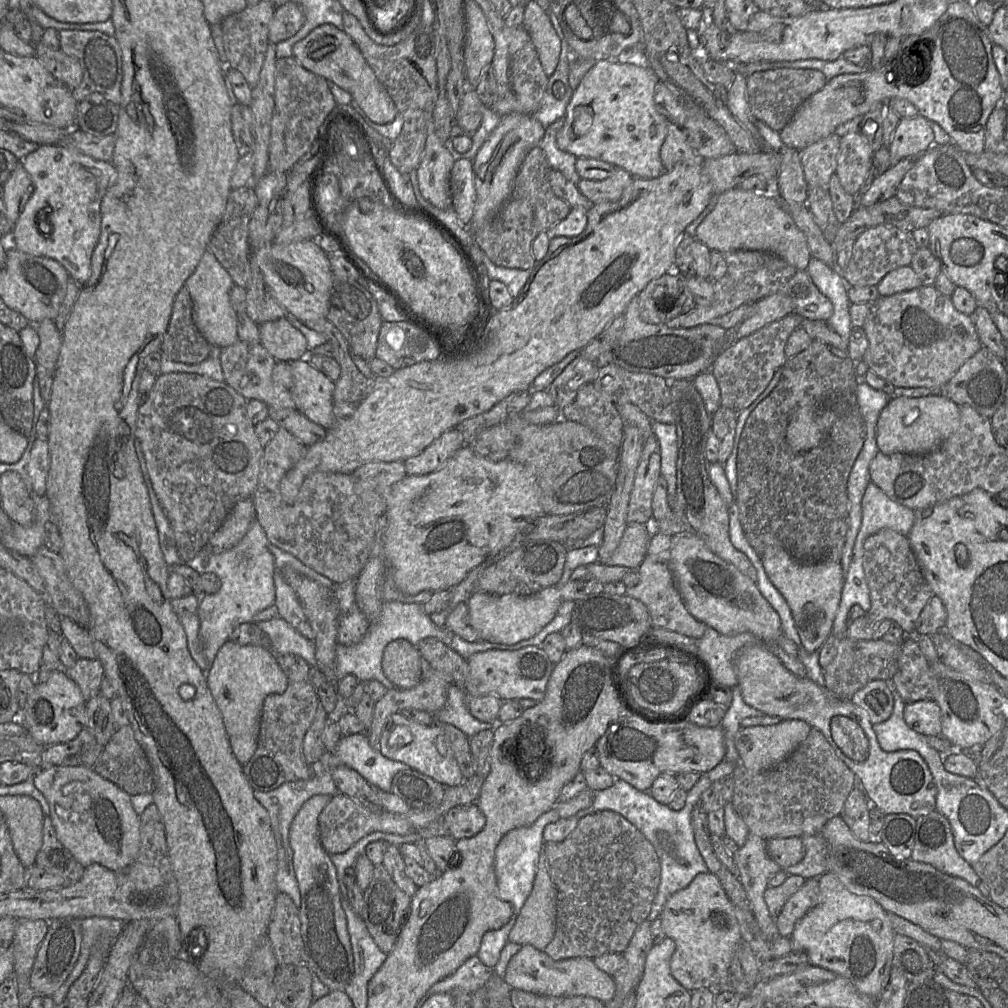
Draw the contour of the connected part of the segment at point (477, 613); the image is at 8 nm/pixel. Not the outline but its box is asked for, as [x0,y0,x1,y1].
[467,566,603,645]

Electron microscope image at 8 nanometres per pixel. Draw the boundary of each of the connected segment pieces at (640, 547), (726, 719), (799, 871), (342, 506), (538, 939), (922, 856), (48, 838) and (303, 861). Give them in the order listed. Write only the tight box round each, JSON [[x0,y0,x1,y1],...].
[[606,523,650,570],[720,686,765,762],[785,834,827,879],[252,427,406,584],[508,848,557,951],[910,810,989,897],[35,816,85,885],[289,794,354,991]]

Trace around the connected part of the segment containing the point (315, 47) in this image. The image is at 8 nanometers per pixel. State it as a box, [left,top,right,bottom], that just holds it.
[292,24,398,124]

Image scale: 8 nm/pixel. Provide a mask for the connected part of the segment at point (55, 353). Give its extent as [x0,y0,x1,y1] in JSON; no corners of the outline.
[31,319,62,374]

